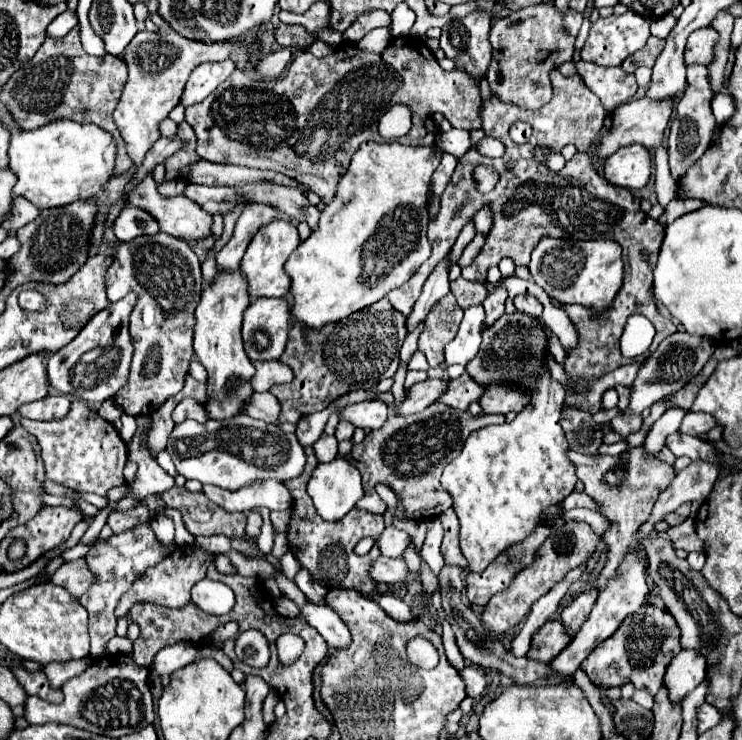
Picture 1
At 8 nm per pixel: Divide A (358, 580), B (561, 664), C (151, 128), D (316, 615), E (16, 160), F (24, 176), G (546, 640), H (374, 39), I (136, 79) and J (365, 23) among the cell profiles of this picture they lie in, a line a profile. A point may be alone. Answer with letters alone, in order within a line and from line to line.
A
B
C I
D
E F
G
H
J

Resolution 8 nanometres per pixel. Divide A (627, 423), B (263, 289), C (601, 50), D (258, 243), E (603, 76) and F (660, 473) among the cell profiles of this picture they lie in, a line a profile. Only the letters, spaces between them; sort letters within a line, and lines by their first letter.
A
B D
C
E
F

